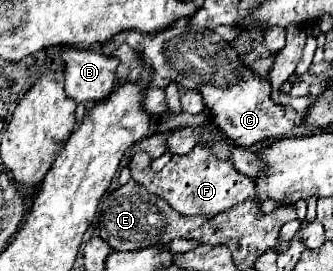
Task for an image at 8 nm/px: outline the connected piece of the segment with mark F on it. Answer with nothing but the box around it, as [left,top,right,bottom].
[129,144,257,216]

